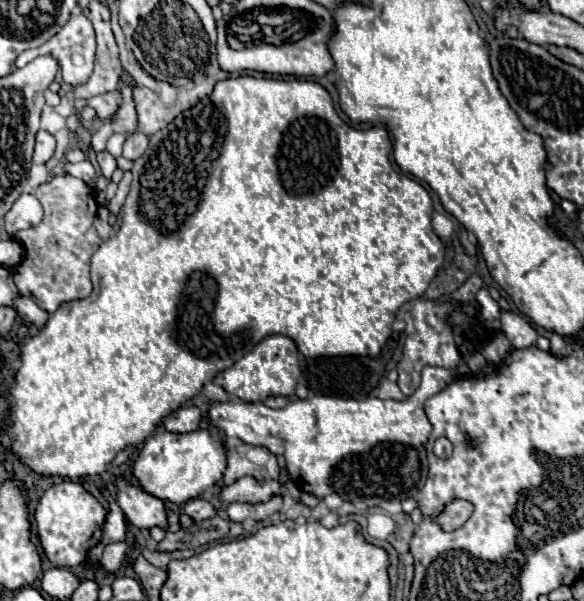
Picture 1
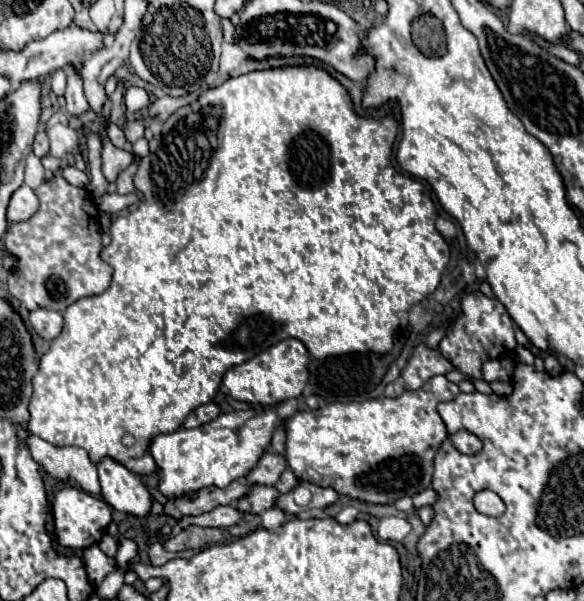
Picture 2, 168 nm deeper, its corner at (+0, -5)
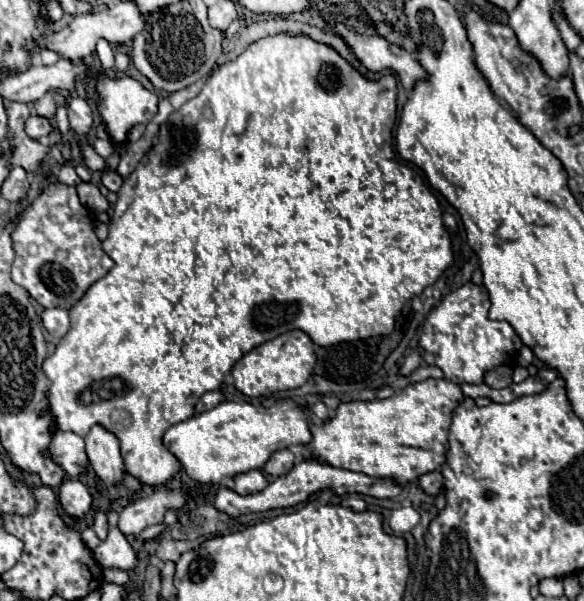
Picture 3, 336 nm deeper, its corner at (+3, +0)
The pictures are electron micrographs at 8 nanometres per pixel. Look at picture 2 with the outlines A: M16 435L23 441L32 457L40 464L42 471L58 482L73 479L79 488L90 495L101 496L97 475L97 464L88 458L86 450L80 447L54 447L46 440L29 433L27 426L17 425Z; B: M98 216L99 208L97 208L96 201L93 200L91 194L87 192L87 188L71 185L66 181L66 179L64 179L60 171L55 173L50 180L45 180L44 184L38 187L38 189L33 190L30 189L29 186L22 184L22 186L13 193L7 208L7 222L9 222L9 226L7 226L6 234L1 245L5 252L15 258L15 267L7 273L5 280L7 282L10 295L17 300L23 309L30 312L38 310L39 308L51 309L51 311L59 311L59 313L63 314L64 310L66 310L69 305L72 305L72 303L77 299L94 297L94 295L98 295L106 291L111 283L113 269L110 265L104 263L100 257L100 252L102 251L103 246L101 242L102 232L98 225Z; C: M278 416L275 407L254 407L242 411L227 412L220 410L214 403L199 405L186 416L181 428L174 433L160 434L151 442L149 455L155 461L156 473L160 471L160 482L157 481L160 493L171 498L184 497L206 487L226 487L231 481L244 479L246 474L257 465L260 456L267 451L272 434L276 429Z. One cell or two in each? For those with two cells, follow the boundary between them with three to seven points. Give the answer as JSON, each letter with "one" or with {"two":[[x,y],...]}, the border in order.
{"A":"one","B":{"two":[[35,190],[34,192],[38,200],[37,211],[25,221],[9,224]]},"C":{"two":[[222,410],[216,417],[204,424],[194,428],[181,428]]}}

